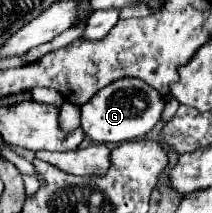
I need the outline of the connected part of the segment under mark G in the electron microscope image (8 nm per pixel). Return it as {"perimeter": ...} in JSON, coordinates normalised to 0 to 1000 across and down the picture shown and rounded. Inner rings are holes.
{"perimeter":[[[571,366],[476,413],[382,498],[382,601],[458,676],[571,676],[675,648],[759,554],[778,451],[646,366]]]}

